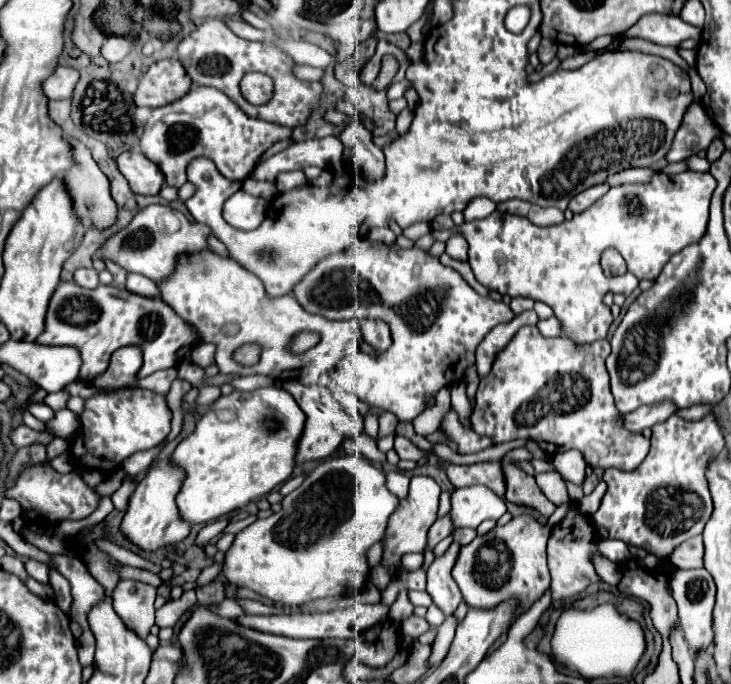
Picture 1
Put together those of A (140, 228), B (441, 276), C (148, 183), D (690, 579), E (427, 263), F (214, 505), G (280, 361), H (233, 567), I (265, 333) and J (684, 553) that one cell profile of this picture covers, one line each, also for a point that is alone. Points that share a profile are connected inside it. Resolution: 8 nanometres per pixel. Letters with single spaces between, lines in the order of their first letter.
A
B E
C
D
F
G I
H
J

